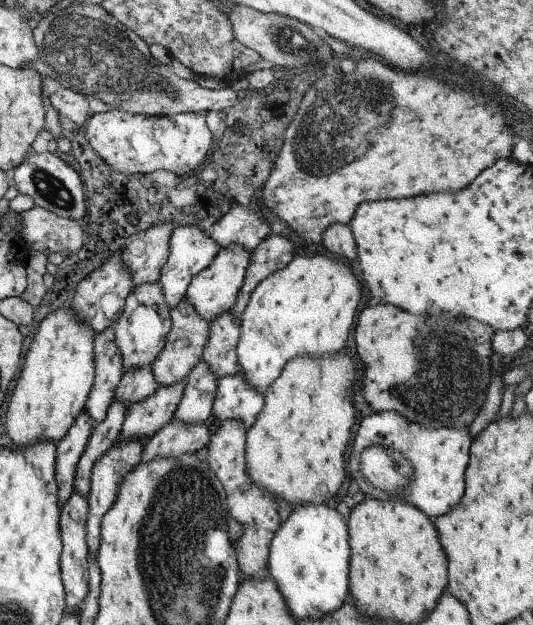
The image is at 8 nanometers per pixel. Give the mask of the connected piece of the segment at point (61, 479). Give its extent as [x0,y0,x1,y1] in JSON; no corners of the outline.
[55,408,94,508]

